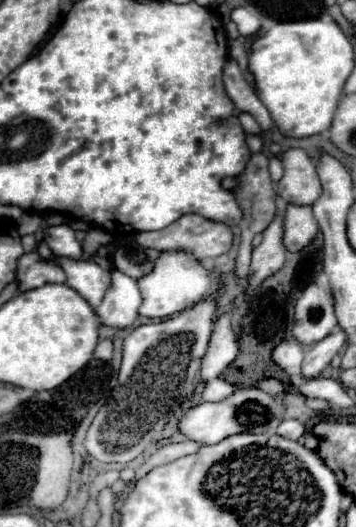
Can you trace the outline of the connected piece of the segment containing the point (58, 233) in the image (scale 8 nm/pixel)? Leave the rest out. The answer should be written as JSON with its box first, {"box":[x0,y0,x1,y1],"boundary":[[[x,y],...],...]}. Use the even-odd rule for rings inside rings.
{"box":[45,225,81,259],"boundary":[[[49,225],[45,229],[45,241],[49,243],[49,249],[55,255],[67,255],[71,259],[81,257],[81,243],[77,243],[73,229],[67,225]]]}

